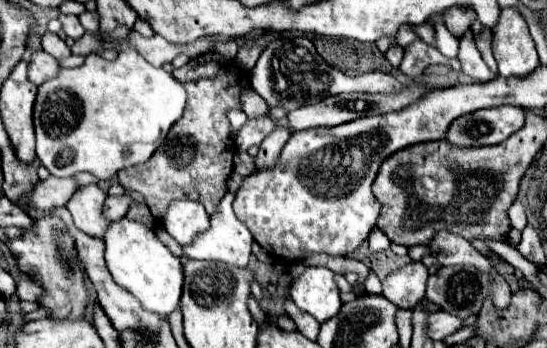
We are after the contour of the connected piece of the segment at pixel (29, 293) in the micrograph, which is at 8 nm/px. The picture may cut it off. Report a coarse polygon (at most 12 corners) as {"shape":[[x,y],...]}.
{"shape":[[20,280],[16,284],[16,294],[20,300],[36,302],[42,296],[30,280]]}

